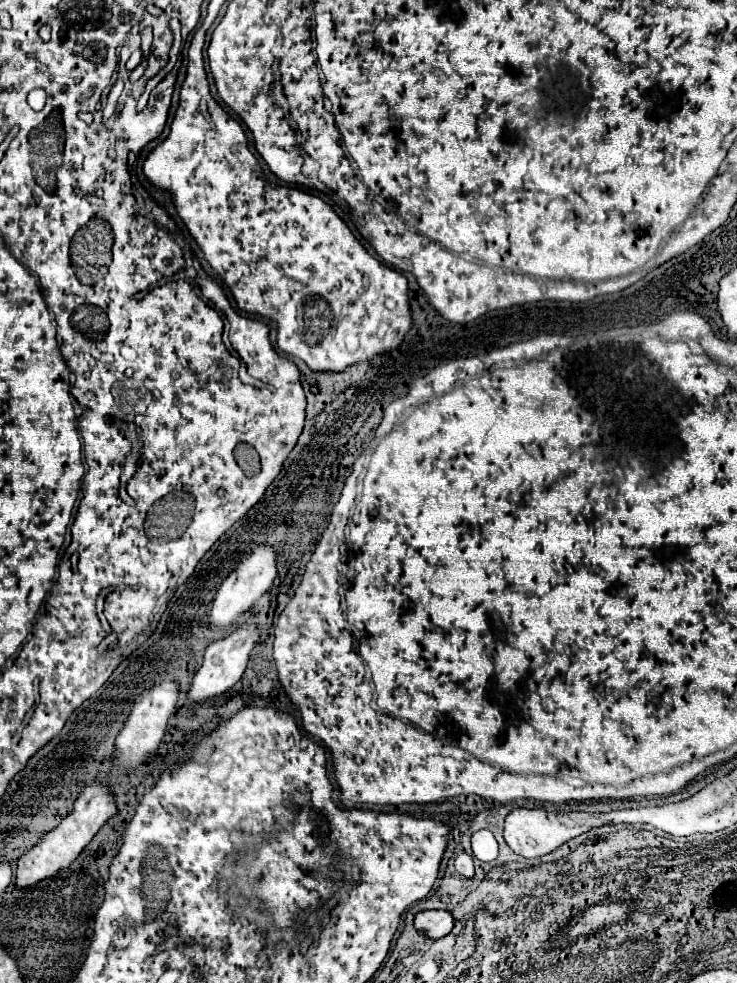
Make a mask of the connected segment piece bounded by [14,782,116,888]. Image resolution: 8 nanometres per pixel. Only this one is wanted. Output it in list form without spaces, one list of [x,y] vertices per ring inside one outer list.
[[[98,782],[86,786],[80,792],[78,800],[74,802],[72,814],[68,814],[54,830],[44,834],[38,844],[34,844],[30,850],[26,850],[18,858],[18,862],[16,862],[16,882],[14,882],[16,888],[34,886],[34,884],[38,884],[42,880],[48,880],[50,876],[54,876],[62,868],[68,868],[80,856],[80,852],[92,842],[92,838],[102,828],[102,824],[108,818],[112,818],[114,814],[116,814],[116,806],[114,806],[112,790],[108,786],[98,784]]]

